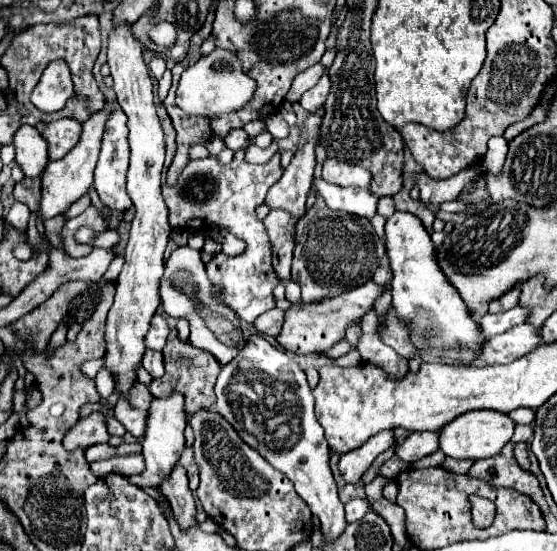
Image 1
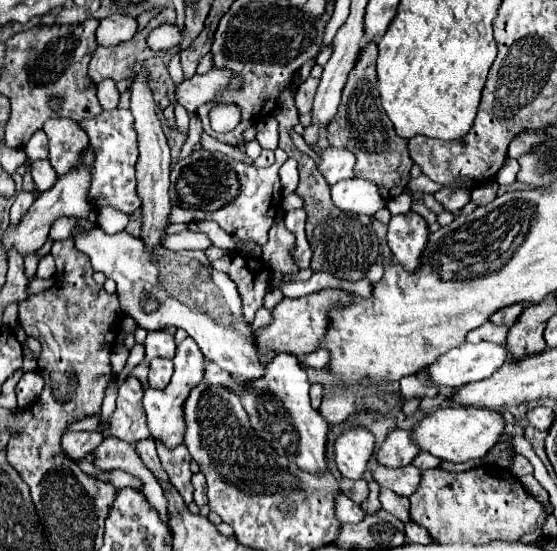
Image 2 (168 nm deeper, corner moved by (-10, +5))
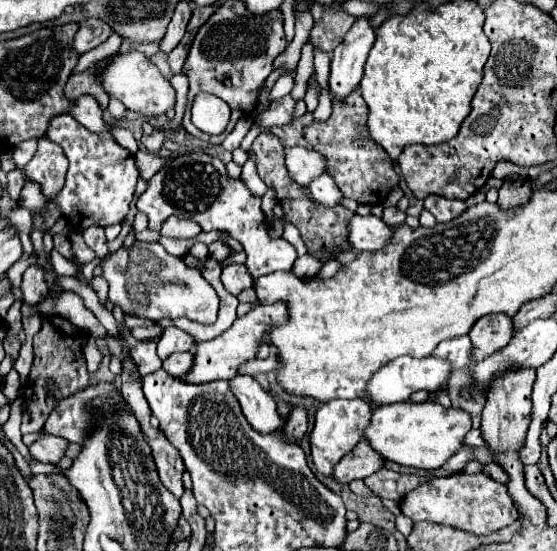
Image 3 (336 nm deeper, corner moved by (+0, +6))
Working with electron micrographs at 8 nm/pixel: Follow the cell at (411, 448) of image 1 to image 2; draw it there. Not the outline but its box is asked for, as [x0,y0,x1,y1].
[378,430,420,466]

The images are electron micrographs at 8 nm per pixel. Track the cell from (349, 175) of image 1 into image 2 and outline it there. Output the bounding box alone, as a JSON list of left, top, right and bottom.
[320,148,354,184]

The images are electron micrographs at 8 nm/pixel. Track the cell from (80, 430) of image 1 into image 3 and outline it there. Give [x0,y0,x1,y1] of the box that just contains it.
[28,435,68,463]

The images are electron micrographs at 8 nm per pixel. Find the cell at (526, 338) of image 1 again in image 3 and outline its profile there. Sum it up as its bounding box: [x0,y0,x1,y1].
[364,357,452,405]

